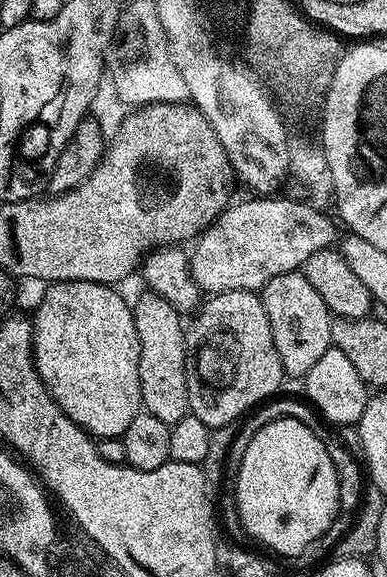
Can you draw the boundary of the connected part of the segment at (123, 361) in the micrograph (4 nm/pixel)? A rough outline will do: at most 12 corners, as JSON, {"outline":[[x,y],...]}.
{"outline":[[53,283],[35,368],[96,440],[143,407],[133,307],[114,286]]}

